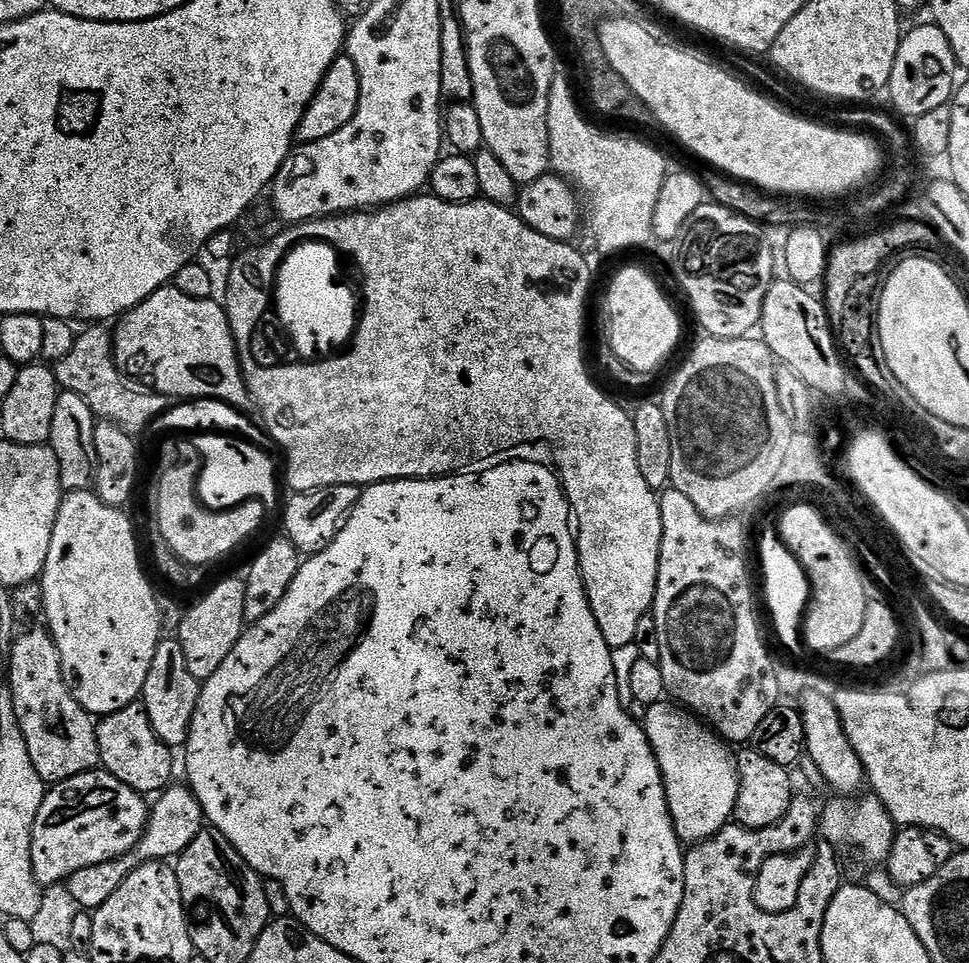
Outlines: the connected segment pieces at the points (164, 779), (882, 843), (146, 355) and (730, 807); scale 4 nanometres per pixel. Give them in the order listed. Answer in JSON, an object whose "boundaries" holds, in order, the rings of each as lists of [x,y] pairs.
{"boundaries":[[[[143,703],[131,704],[103,717],[97,723],[96,737],[103,771],[141,794],[156,794],[169,787],[173,753],[154,734],[150,718],[144,713]]],[[[868,794],[861,804],[852,804],[848,798],[832,798],[828,805],[823,805],[819,813],[820,835],[832,843],[841,857],[849,856],[856,864],[865,864],[872,868],[875,864],[883,865],[887,861],[898,828],[893,824],[886,806],[882,806],[875,794]]],[[[174,286],[159,288],[150,298],[146,298],[136,308],[119,317],[114,328],[114,355],[116,367],[125,377],[133,381],[144,376],[145,385],[151,386],[160,395],[176,395],[180,400],[191,395],[195,400],[207,395],[222,396],[234,404],[248,403],[244,395],[246,387],[241,387],[244,372],[240,369],[240,355],[236,352],[236,340],[232,337],[232,327],[228,321],[225,305],[216,298],[199,300],[190,298]]],[[[673,701],[651,704],[645,712],[642,731],[647,734],[664,779],[676,837],[688,846],[709,840],[729,824],[736,810],[740,775],[733,749],[699,717]]]]}

